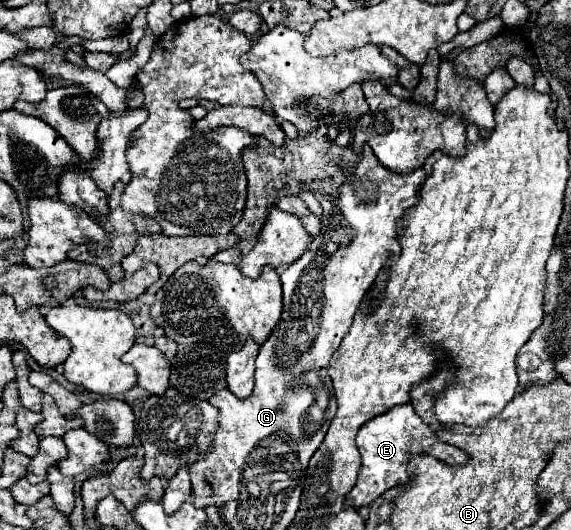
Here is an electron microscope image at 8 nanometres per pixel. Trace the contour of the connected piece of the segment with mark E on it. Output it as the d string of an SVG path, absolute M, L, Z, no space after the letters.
M411 404L395 406L389 412L365 422L357 432L357 448L361 452L363 466L361 466L357 484L347 494L347 500L345 500L345 506L351 506L355 510L363 508L363 506L371 506L383 492L387 492L395 486L405 486L409 482L407 464L415 456L427 454L427 456L439 458L447 466L465 464L469 458L467 452L439 440L435 436L435 432L417 416L417 412L413 410Z

